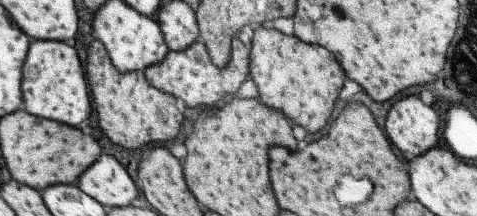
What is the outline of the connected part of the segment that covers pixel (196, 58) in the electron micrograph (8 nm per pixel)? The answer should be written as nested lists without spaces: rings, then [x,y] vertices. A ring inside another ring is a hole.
[[[237,35],[232,36],[231,50],[228,62],[222,67],[216,67],[208,57],[203,44],[198,40],[192,42],[182,50],[168,50],[166,56],[143,69],[146,81],[158,90],[164,90],[175,98],[182,99],[186,107],[206,105],[211,107],[215,102],[220,103],[224,95],[233,95],[240,83],[244,81],[248,69],[248,49],[238,40]]]

